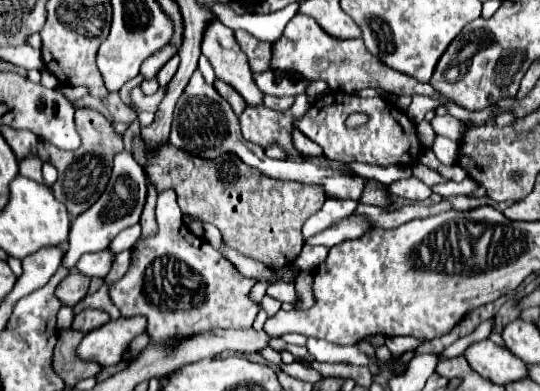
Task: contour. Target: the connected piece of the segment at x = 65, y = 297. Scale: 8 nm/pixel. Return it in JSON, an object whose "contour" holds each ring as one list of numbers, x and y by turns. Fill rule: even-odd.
{"contour":[[70,272,56,288,54,296,62,302,62,304,68,304,68,306,76,306,88,292,88,284,90,284,90,278,88,276,82,276,80,272]]}

